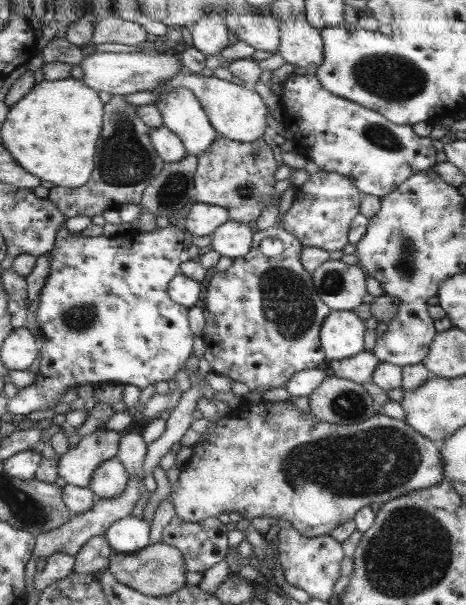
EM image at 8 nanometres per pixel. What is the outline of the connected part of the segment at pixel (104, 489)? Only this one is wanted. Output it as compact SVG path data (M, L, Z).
M114 456L105 460L95 470L92 484L89 486L98 498L114 499L124 492L130 473L123 467L123 464Z

